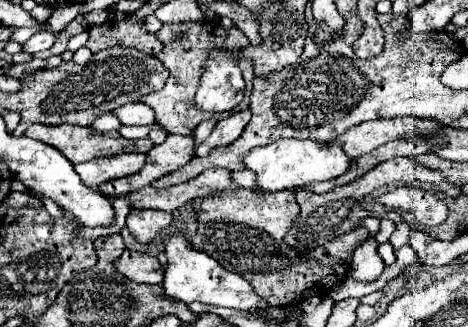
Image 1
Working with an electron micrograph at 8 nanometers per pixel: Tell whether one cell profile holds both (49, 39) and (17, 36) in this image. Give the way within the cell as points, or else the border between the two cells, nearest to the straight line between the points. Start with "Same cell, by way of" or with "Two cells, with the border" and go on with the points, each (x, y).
Two cells, with the border (22, 45), (31, 36), (42, 30)

